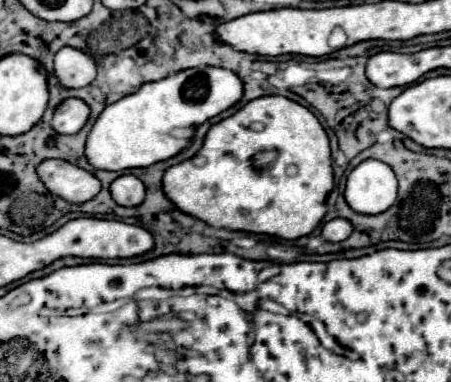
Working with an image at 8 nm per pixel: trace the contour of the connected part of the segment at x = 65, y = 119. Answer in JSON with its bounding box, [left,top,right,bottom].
[53,98,91,134]

